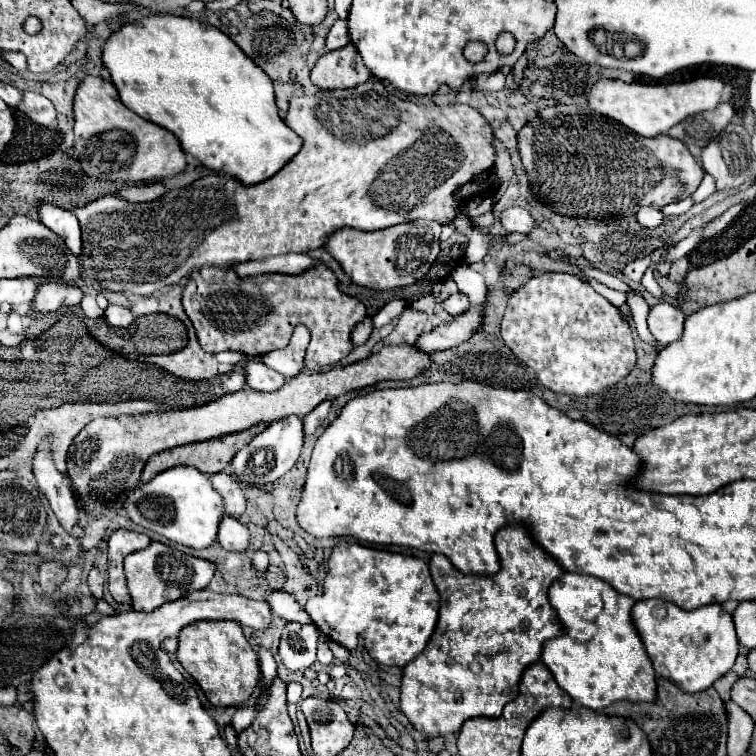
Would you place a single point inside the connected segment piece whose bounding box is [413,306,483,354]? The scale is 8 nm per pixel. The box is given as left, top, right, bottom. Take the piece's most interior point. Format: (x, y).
(450, 334)

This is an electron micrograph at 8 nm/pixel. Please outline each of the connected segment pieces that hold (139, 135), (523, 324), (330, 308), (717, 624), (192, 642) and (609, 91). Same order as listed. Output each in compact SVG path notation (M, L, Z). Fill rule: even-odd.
M87 76L75 92L75 154L87 176L119 180L133 186L155 184L185 170L185 152L165 128L151 124L123 106L113 82Z
M541 274L515 290L505 308L501 338L541 376L543 386L573 396L605 392L627 376L637 360L631 328L623 322L619 308L569 274Z
M315 264L297 276L263 274L249 278L239 278L229 268L199 268L187 278L181 304L193 322L201 348L211 354L233 350L245 356L261 356L285 348L295 324L305 324L311 332L311 342L305 352L305 370L311 372L335 366L345 358L353 350L353 328L367 316L365 306L355 296L339 292L337 278L325 264ZM265 280L273 284L271 294L263 294L261 290Z
M651 598L635 602L631 620L647 650L649 660L653 662L655 674L671 680L685 692L707 690L735 664L739 642L733 628L733 616L719 604L701 606L687 612L673 602Z
M199 620L179 632L177 660L201 686L213 706L241 706L259 684L259 656L243 634L241 624L231 620Z
M695 78L689 82L673 82L673 84L639 84L639 82L621 82L621 80L599 80L587 94L589 108L609 116L631 132L639 136L657 136L667 132L671 126L679 124L687 116L713 110L721 102L723 82L719 78Z

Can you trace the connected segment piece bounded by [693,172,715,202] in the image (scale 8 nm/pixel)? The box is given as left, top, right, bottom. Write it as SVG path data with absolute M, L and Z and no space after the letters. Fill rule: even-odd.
M705 172L699 188L697 188L695 194L693 194L693 200L695 200L695 202L701 202L701 200L705 200L707 196L711 196L713 192L715 192L715 182L713 182L713 178Z

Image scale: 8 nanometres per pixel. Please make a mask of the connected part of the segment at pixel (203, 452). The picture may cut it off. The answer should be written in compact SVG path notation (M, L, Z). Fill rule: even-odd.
M259 424L259 426L255 426L255 428L249 428L249 430L231 434L231 436L223 436L223 438L215 438L215 440L205 440L203 444L187 444L187 446L183 446L183 448L171 448L171 450L159 452L159 454L155 454L155 456L151 456L151 458L147 460L145 470L141 472L141 482L145 484L145 482L149 482L151 478L155 478L157 474L161 474L163 470L169 470L169 468L175 468L175 466L193 466L193 468L199 468L199 470L205 472L205 474L221 472L221 470L225 470L225 468L231 464L233 456L235 456L241 448L245 448L245 446L251 442L251 438L253 438L257 432L261 432L265 426L267 426L267 424Z

